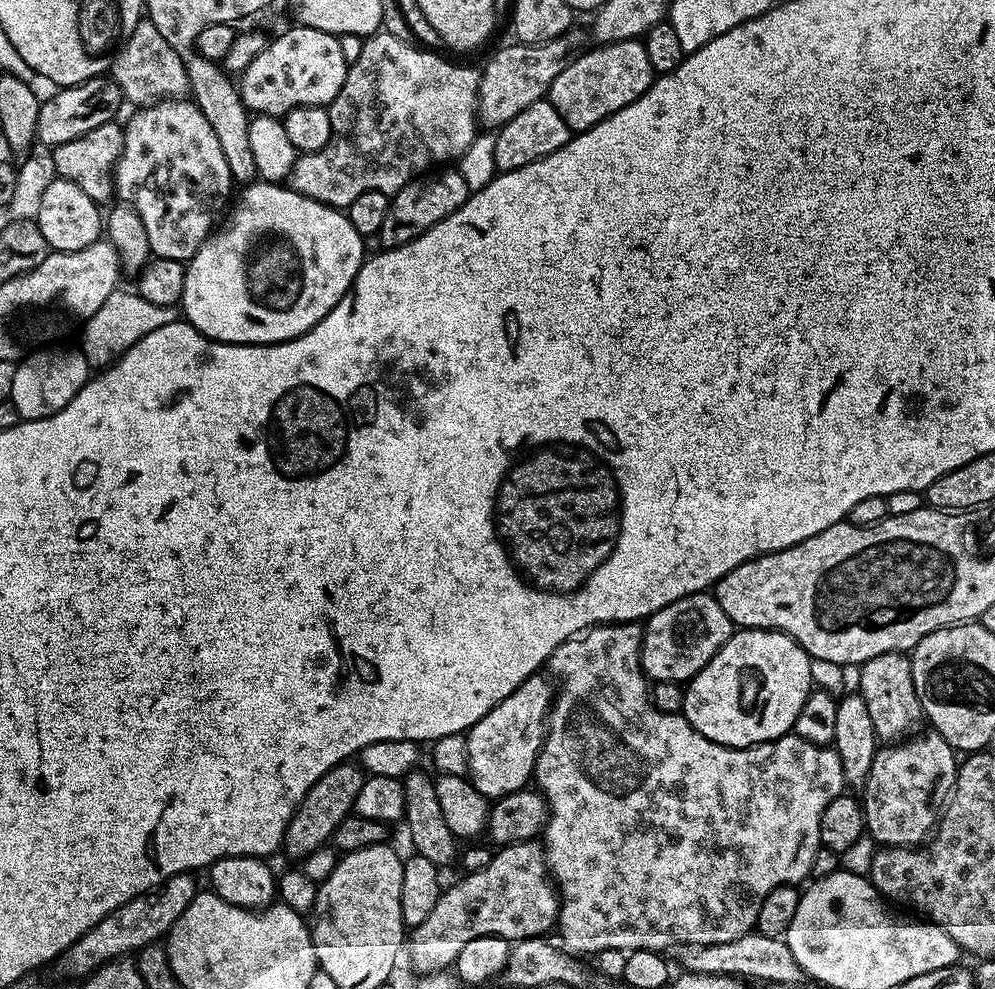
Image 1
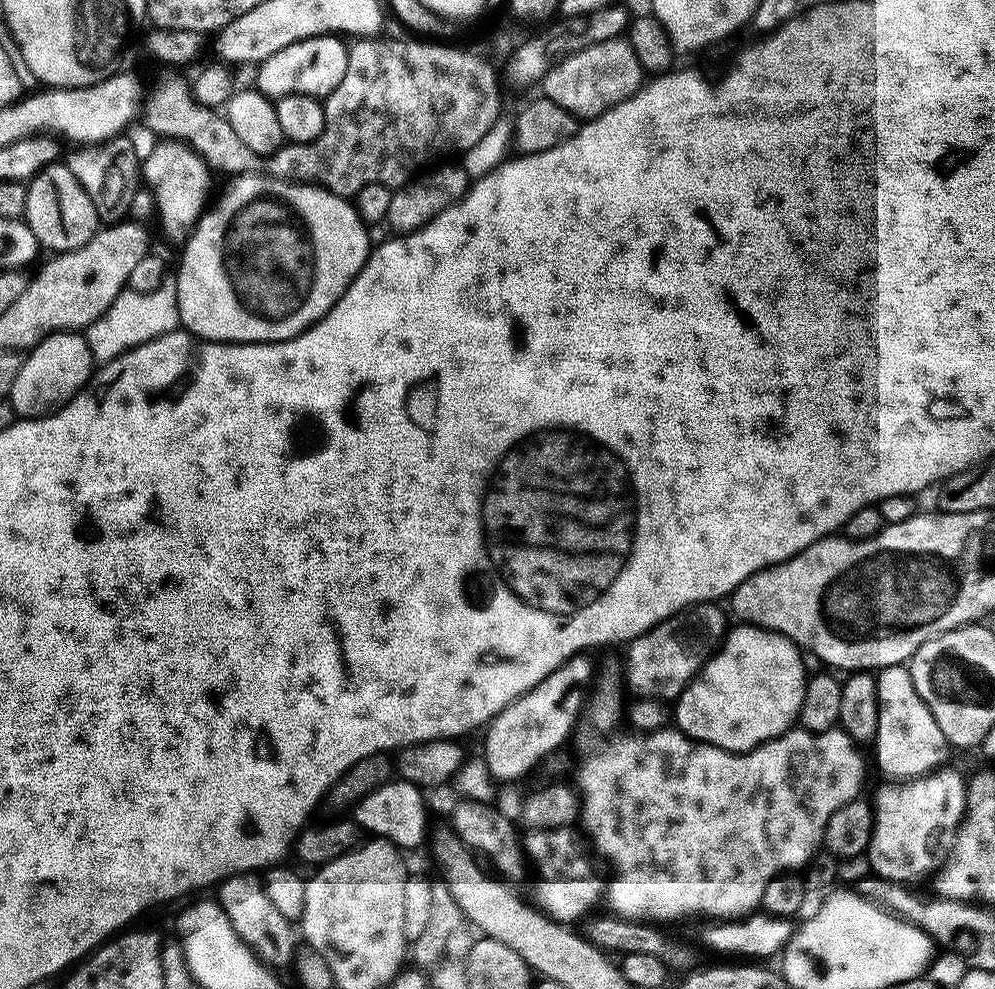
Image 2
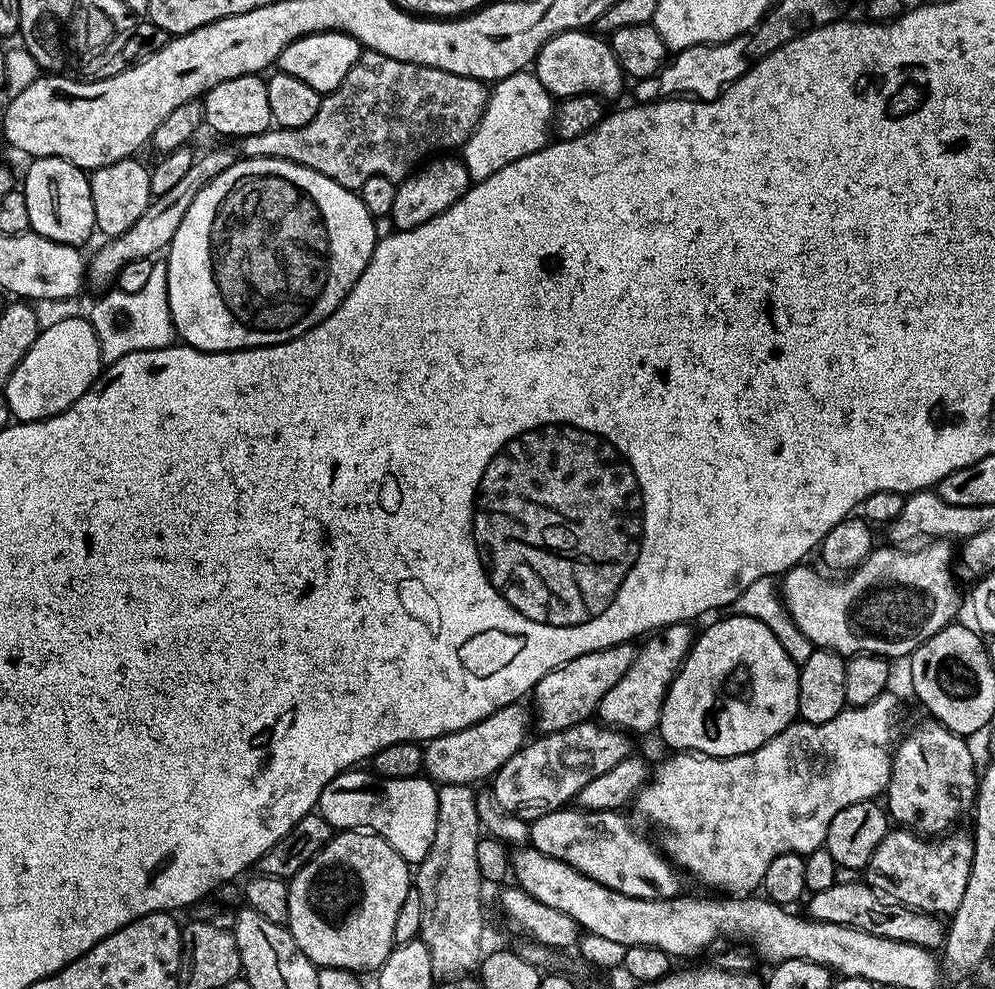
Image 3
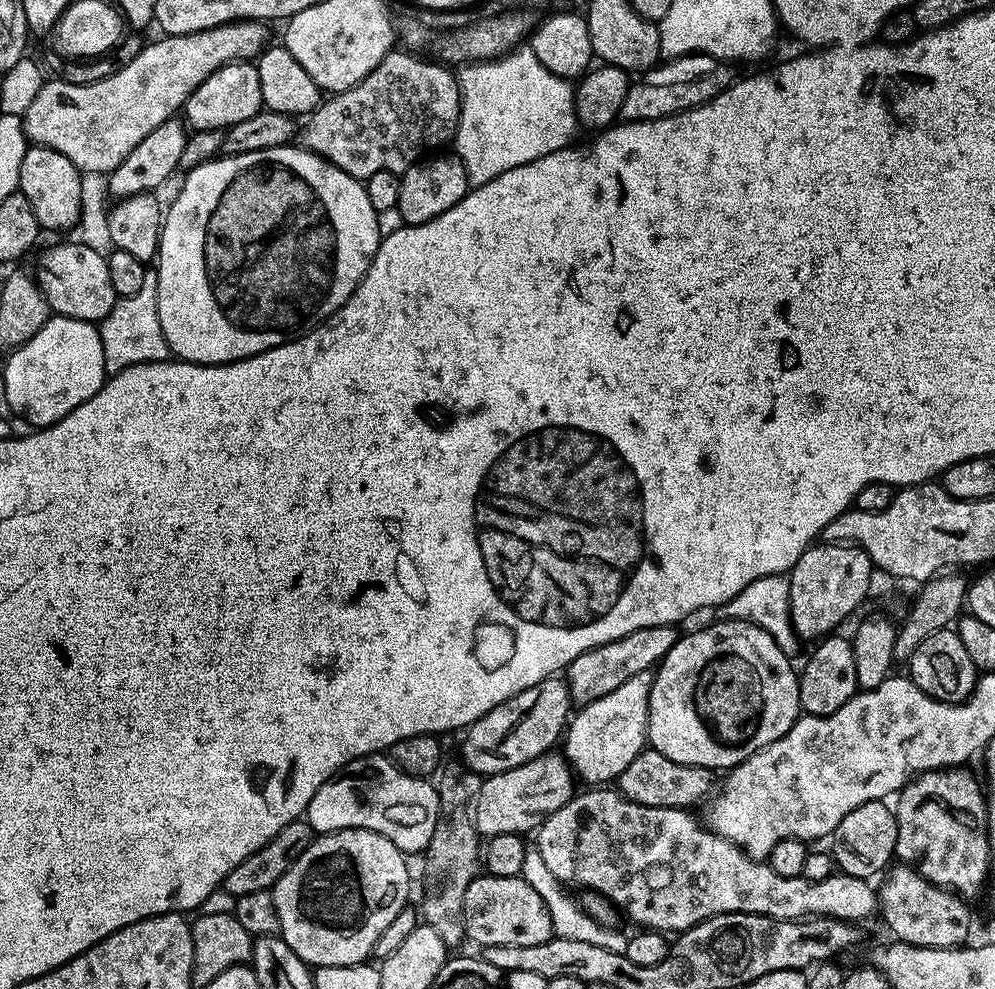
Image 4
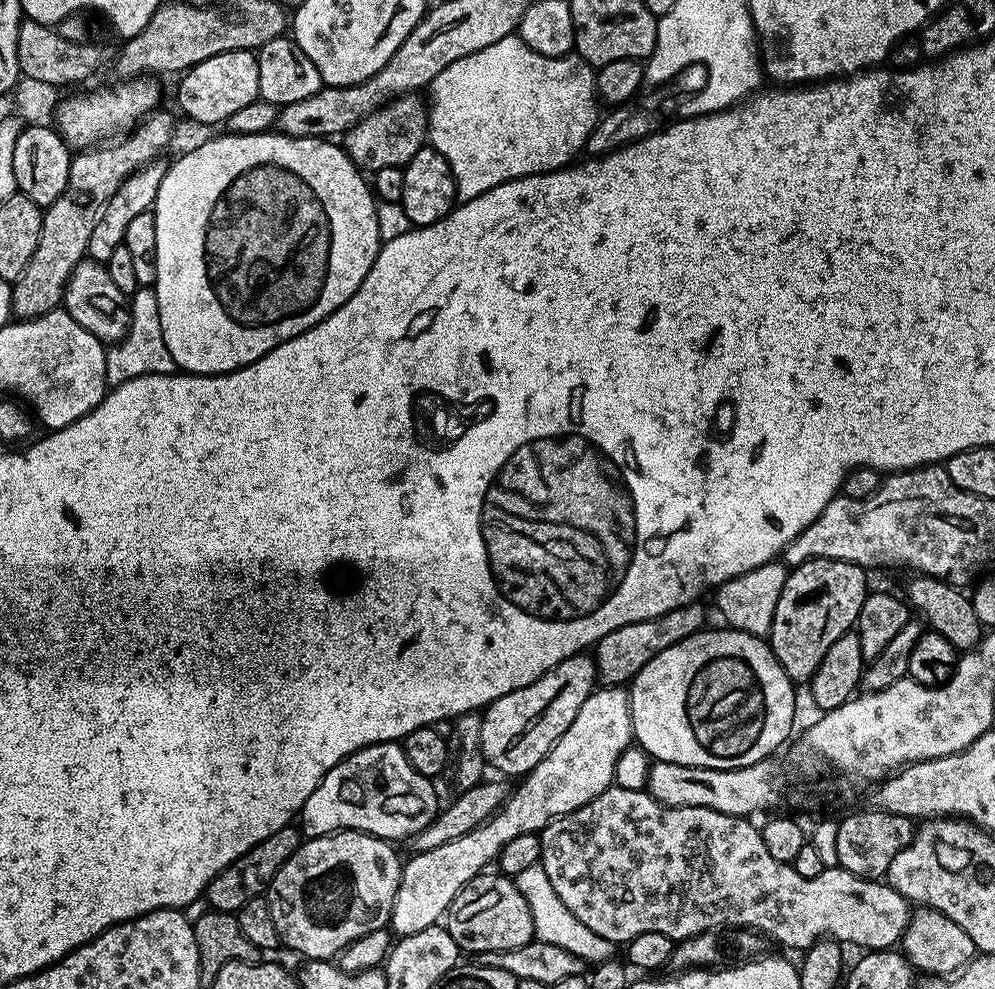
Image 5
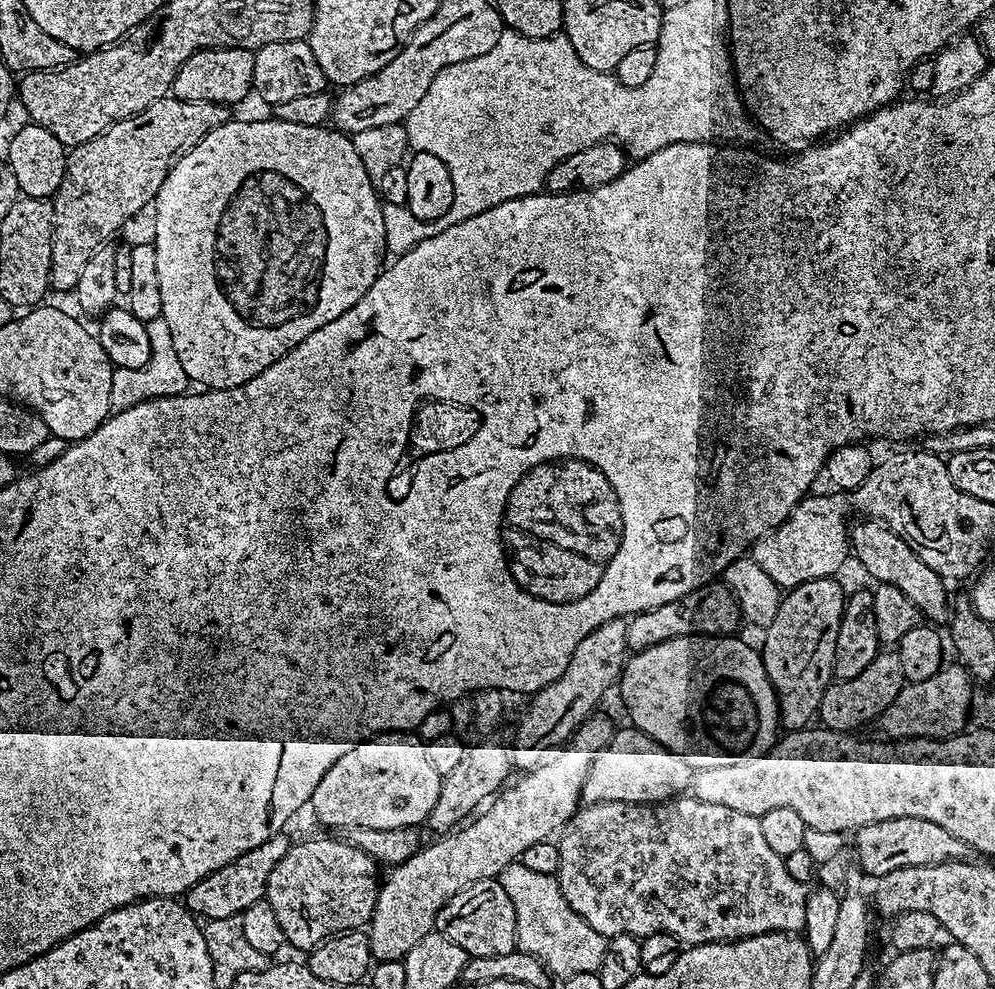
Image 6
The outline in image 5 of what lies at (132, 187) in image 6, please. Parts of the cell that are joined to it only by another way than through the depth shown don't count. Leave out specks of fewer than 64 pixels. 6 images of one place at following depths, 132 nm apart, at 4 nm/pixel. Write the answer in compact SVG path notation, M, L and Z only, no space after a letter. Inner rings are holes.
M157 110L148 113L123 138L105 143L103 146L85 148L73 155L66 190L62 190L57 200L43 209L44 221L42 222L42 234L38 238L38 250L34 250L34 258L30 258L26 270L12 284L12 316L16 320L33 320L48 312L55 312L61 307L68 279L74 274L80 261L87 257L90 234L94 234L94 226L100 223L100 217L104 215L104 208L110 202L110 198L114 198L114 194L120 189L127 176L132 176L139 168L144 168L157 158L163 157L160 155L163 154L164 147L171 140L172 116L168 112Z

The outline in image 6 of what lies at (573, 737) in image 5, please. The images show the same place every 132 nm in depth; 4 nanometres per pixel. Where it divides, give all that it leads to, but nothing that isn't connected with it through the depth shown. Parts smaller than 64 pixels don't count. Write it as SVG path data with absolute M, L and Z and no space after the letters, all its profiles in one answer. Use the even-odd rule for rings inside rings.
M600 715L589 716L567 743L547 757L545 764L532 766L537 768L530 769L521 780L513 779L479 815L459 830L433 839L436 840L433 844L425 843L409 860L387 873L388 881L385 879L380 885L376 909L367 929L373 961L403 960L414 942L435 929L439 911L456 894L479 880L499 878L506 866L519 861L526 846L534 846L534 842L559 833L581 807L580 791L594 758L612 743L614 727Z

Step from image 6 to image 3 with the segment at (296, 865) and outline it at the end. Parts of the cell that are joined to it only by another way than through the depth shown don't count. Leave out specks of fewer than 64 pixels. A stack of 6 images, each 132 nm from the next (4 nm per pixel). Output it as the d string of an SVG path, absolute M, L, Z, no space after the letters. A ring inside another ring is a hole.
M340 830L332 841L302 870L288 880L290 914L287 929L306 958L320 968L345 968L348 972L375 973L394 947L394 922L406 902L410 865L382 837L367 830Z

